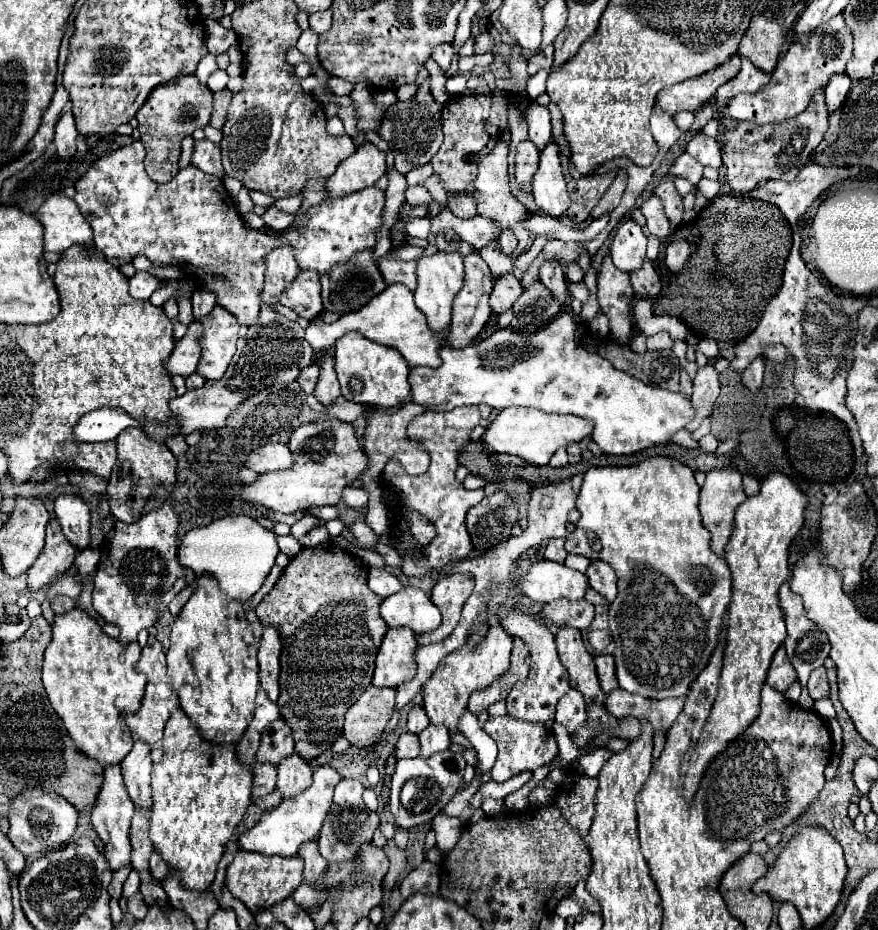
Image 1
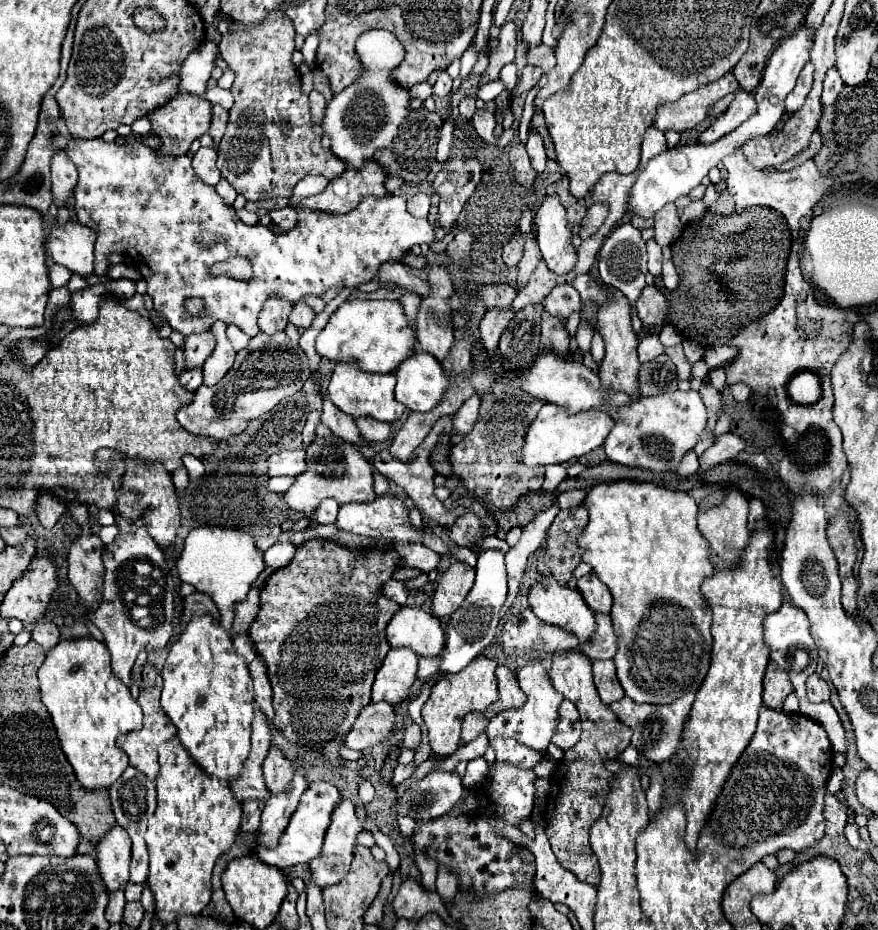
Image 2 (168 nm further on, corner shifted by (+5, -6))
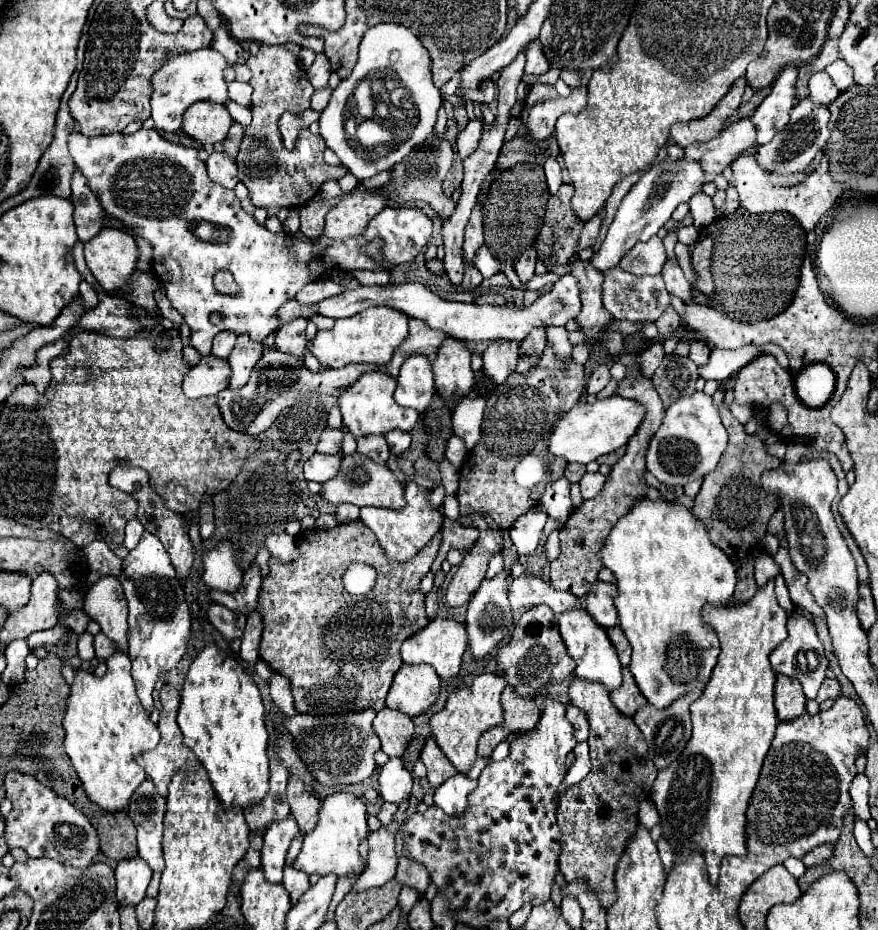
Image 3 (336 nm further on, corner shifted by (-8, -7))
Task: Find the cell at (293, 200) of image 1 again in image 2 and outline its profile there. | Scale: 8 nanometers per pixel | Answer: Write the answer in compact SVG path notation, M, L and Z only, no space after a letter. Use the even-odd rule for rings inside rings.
M306 176L302 178L296 188L294 188L294 198L306 198L306 196L312 196L312 194L320 194L326 186L328 186L328 178L324 176Z

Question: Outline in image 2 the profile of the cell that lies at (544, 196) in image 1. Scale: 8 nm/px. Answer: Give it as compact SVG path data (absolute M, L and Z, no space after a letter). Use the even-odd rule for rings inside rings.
M544 198L538 216L538 246L544 262L554 274L568 274L576 264L576 252L572 248L570 228L566 224L566 210L560 204L560 198Z

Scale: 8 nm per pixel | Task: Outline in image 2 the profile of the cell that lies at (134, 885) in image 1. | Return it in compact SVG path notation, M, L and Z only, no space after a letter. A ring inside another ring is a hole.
M128 766L126 772L120 776L120 780L110 786L110 798L112 798L112 808L114 808L114 814L116 814L118 826L124 826L124 830L132 838L130 882L146 882L146 878L148 878L148 852L146 852L144 832L146 832L150 816L156 810L156 788L154 788L154 782L150 782L140 770Z

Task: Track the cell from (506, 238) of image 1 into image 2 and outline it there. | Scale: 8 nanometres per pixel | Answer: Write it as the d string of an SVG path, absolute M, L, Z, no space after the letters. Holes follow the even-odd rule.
M516 234L506 246L504 246L504 252L502 252L502 260L508 268L516 266L522 258L522 252L524 252L524 242L526 242L526 236L524 234Z

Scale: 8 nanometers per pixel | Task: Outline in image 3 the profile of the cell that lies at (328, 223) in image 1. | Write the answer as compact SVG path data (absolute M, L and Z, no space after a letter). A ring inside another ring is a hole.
M139 129L133 135L113 133L113 135L99 135L99 137L85 137L81 133L69 135L69 153L75 161L75 165L81 169L81 173L87 177L87 183L91 191L97 195L101 207L105 213L117 221L123 223L123 227L133 235L141 237L151 243L153 247L153 273L157 275L161 287L165 289L167 299L171 305L183 315L185 323L191 327L191 345L201 355L211 353L211 341L221 331L233 331L237 335L249 335L253 341L261 343L267 335L277 331L281 327L281 321L277 317L277 309L285 303L295 299L295 295L313 281L319 281L321 277L329 277L331 271L383 271L393 269L399 263L413 261L419 251L427 245L431 239L431 219L415 207L385 207L381 213L377 213L363 235L359 237L347 237L347 239L331 239L327 235L319 235L317 239L299 241L293 235L287 233L271 233L265 225L259 225L253 215L245 213L241 203L237 201L235 193L213 183L207 177L205 163L199 161L197 151L193 147L183 147L165 141L155 129ZM201 223L211 223L217 229L217 237L211 241L203 241L197 237L197 227ZM375 239L383 241L381 255L383 261L377 263L371 255L365 253L365 247L373 243ZM225 269L233 273L235 283L239 285L239 293L235 295L221 295L213 287L213 275L215 271ZM221 313L223 321L219 325L211 325L209 315Z

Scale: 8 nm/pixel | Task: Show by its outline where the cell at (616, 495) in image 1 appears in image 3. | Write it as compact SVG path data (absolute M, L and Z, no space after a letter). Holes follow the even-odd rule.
M637 499L635 505L613 525L609 537L601 547L603 567L611 569L619 595L615 607L619 613L619 625L625 631L633 655L631 673L643 697L657 709L669 707L673 701L691 691L703 691L711 679L721 653L717 633L701 619L701 607L705 603L727 603L735 591L735 565L731 559L711 543L705 523L687 507L669 501Z

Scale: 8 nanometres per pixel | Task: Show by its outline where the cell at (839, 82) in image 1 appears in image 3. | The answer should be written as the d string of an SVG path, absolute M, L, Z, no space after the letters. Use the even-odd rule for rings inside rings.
M843 59L833 61L829 67L825 67L825 71L829 73L829 77L833 79L839 91L847 91L853 85L853 71Z

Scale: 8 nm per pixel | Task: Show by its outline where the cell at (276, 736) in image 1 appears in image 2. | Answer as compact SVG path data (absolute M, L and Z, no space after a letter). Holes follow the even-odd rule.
M272 746L266 760L264 760L264 778L266 778L268 790L272 794L288 792L292 776L294 776L292 764L284 758L284 754L278 748Z

